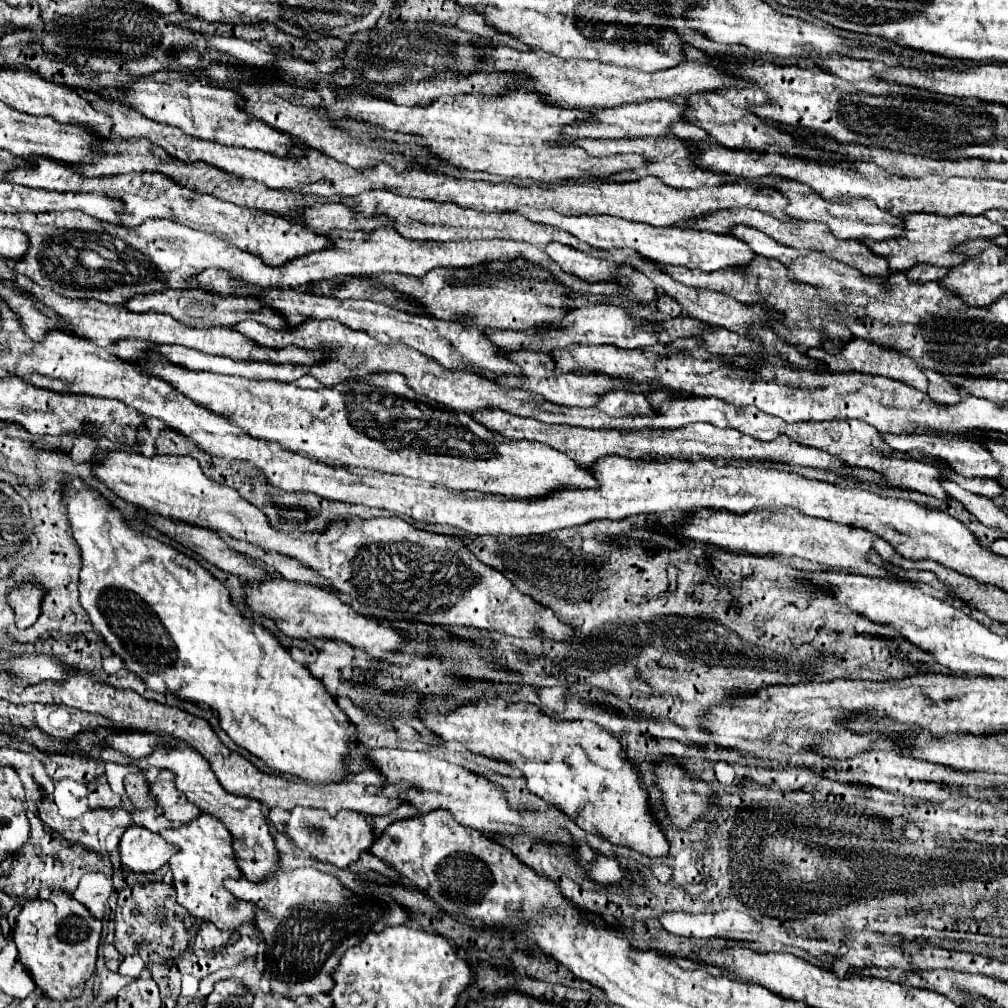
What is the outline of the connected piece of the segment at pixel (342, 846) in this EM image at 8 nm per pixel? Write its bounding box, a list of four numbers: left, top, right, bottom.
[286,807,374,869]

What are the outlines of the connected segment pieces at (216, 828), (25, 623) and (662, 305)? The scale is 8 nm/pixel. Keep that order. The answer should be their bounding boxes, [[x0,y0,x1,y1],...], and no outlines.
[[162,813,254,931],[6,581,46,629],[656,295,682,317]]

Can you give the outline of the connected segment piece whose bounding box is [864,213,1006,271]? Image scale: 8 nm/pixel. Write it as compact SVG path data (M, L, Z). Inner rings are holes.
M910 213L910 215L902 217L902 221L904 221L902 237L894 237L894 239L886 239L886 241L864 241L866 247L874 255L884 257L888 261L890 271L906 271L920 263L936 265L936 267L954 267L964 261L964 257L960 257L958 253L952 251L954 247L958 247L966 241L972 241L972 239L980 239L980 237L992 239L996 235L1006 233L1004 227L998 227L984 215L980 215L980 217L972 217L972 215L944 217L944 215L936 215L936 213Z

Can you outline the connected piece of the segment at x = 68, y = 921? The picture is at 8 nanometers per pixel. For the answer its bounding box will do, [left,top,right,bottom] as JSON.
[14,893,102,999]

